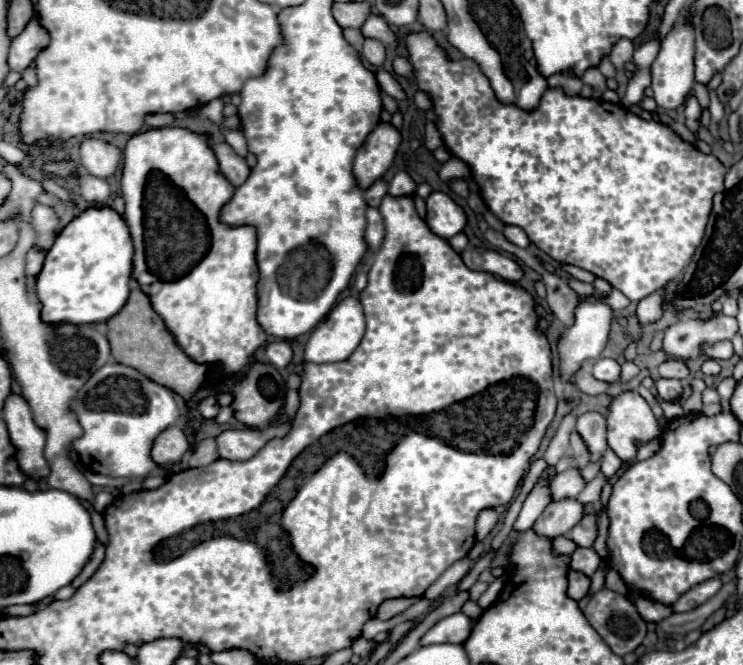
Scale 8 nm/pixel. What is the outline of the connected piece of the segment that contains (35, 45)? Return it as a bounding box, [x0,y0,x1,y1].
[8,15,50,73]

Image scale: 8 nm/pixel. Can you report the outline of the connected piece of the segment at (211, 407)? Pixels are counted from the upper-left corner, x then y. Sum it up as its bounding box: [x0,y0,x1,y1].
[198,395,220,419]

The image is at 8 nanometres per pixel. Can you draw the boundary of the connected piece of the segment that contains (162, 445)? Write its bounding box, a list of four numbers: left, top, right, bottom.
[152,427,188,475]

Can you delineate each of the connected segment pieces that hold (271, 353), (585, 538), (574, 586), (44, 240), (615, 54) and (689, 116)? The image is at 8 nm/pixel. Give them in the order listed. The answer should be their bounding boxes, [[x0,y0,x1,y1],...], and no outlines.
[[266,341,292,369],[568,513,598,547],[568,571,590,601],[30,205,62,249],[610,39,634,69],[684,97,700,133]]

